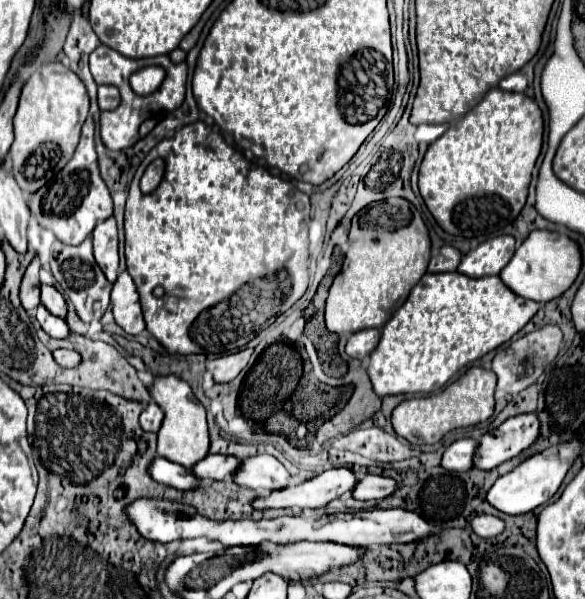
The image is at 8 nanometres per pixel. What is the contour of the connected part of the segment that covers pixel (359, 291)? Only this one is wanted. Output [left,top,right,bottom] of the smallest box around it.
[326,197,430,335]

